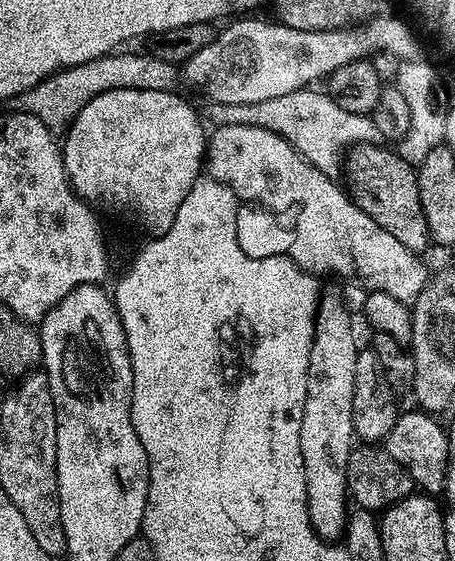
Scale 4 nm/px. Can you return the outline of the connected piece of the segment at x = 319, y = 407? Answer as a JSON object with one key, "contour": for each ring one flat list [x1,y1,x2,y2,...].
{"contour":[[324,295,313,328,311,360,307,372,307,400,303,404,303,428,299,444,303,448,303,468,307,476,307,508,313,530,320,538,337,540,347,523,347,460,355,445,353,432,353,389,355,360,359,353,349,310,335,295]]}

